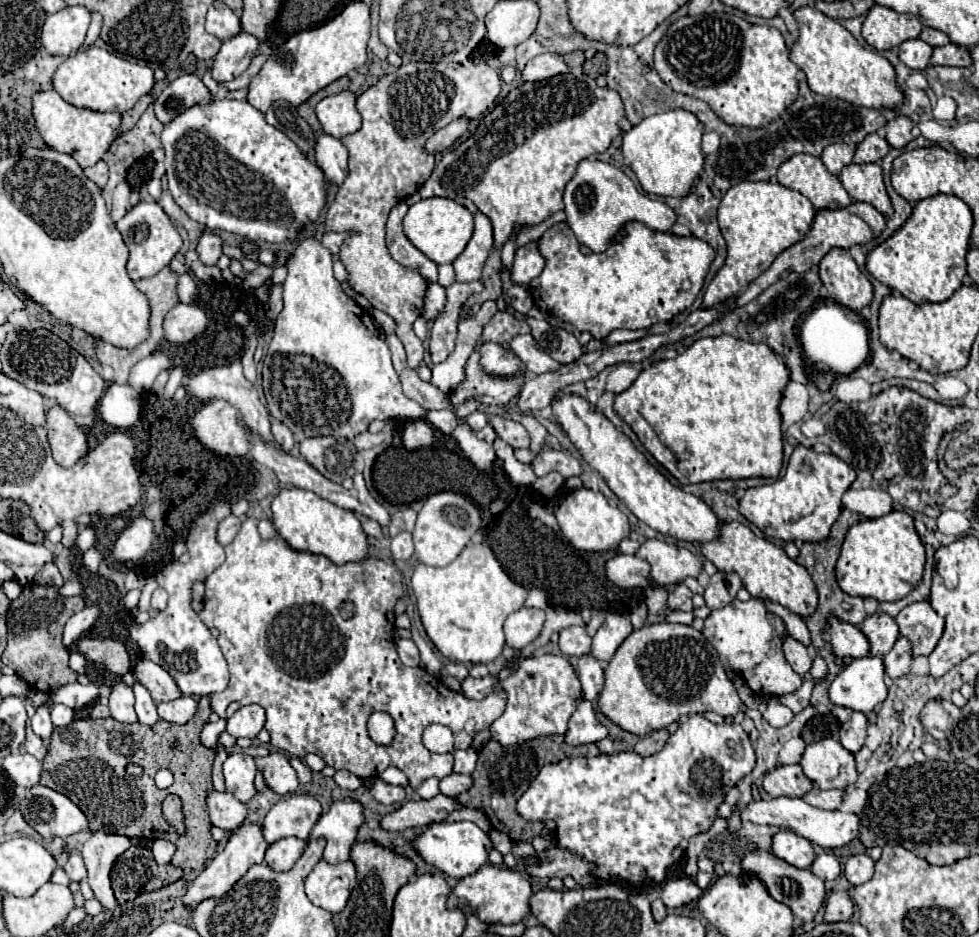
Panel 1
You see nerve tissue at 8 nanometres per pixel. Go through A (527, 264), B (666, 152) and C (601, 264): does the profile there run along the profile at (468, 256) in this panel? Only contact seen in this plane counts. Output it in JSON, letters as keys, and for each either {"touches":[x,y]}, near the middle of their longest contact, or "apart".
{"A":"apart","B":"apart","C":"apart"}

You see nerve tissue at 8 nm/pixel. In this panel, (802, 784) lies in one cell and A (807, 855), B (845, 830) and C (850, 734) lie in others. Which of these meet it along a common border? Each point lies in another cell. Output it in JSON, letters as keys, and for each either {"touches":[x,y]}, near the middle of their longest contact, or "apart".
{"A":"apart","B":{"touches":[788,795]},"C":"apart"}

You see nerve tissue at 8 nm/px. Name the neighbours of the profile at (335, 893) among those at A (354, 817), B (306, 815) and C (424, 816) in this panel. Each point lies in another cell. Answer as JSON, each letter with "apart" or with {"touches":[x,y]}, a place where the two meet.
{"A":{"touches":[334,863]},"B":"apart","C":"apart"}

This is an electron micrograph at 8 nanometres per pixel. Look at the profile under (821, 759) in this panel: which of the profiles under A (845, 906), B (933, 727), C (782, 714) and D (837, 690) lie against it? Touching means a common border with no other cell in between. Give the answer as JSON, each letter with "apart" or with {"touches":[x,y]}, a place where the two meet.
{"A":"apart","B":"apart","C":"apart","D":"apart"}

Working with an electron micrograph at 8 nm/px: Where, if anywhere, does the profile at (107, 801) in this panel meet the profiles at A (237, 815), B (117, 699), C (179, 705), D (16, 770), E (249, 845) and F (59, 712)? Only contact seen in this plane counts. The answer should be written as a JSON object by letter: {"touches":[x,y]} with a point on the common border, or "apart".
{"A":{"touches":[207,807]},"B":{"touches":[122,722]},"C":{"touches":[181,724]},"D":{"touches":[41,769]},"E":{"touches":[208,861]},"F":{"touches":[66,724]}}

